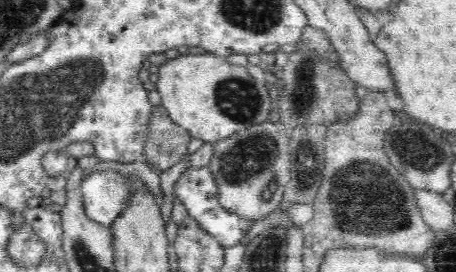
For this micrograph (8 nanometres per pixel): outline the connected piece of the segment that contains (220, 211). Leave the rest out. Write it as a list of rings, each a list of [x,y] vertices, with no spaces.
[[[209,167],[187,168],[175,182],[173,191],[174,198],[177,197],[182,202],[184,208],[188,211],[188,215],[200,221],[206,232],[213,237],[217,237],[217,240],[225,248],[237,245],[253,224],[252,220],[241,219],[234,213],[222,208],[217,197],[217,184],[211,175]]]

